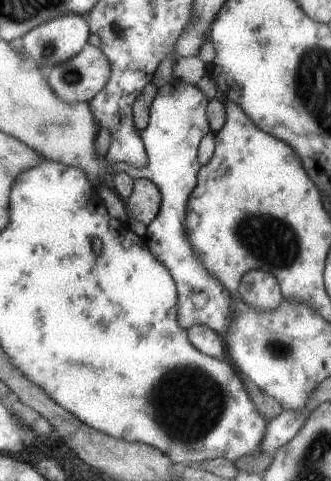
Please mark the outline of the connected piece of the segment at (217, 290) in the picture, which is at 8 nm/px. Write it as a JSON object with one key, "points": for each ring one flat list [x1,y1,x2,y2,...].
{"points":[[177,77,169,80,165,86,157,89,156,95,151,105,149,125,142,130,142,140,147,148,147,163,143,167,137,167,128,163,118,163,114,166,117,171,129,174,129,177,153,181,161,190,162,207,158,217,149,225,145,226,146,244,150,252,162,262,163,265,172,274,178,288,178,324,183,328,195,325,206,325,213,328,221,335,229,335,230,316,234,314,233,305,231,305,231,294,218,282,213,275,208,272,206,265,200,260,196,249,190,242,187,221,187,206,193,190,199,183,198,173,202,166,198,160,198,149,201,140,211,133,209,116,207,108,210,100,197,87,184,83]]}

